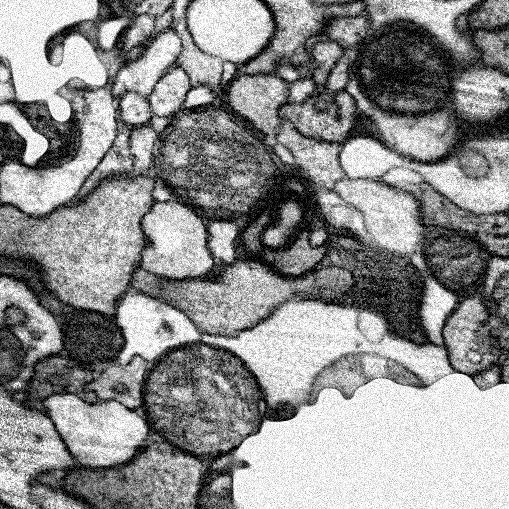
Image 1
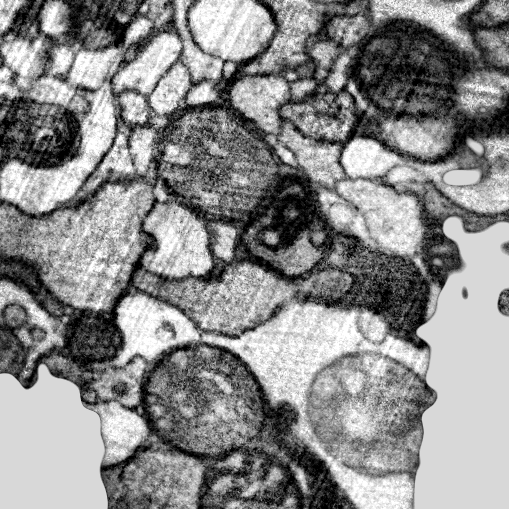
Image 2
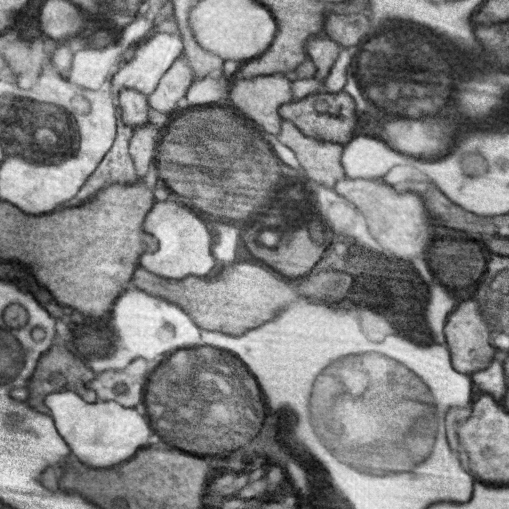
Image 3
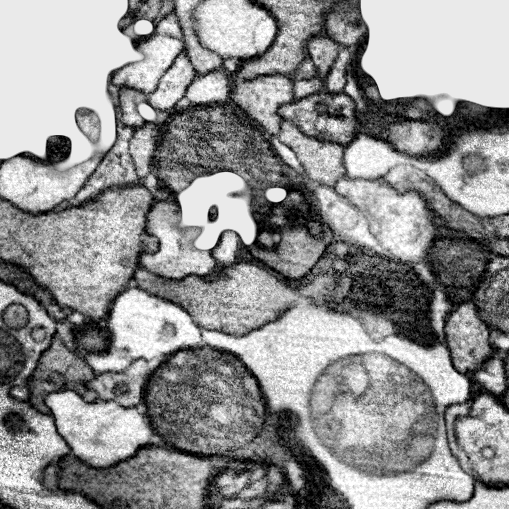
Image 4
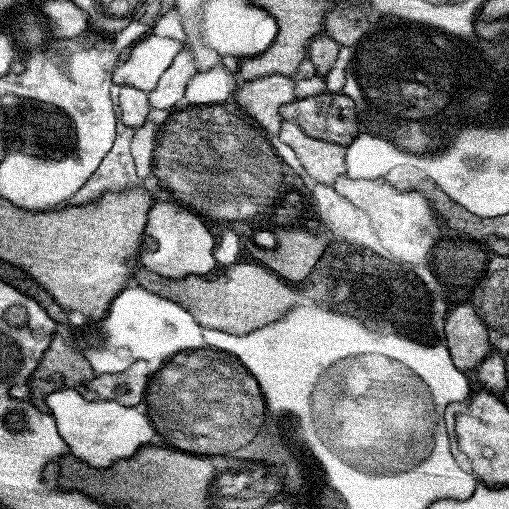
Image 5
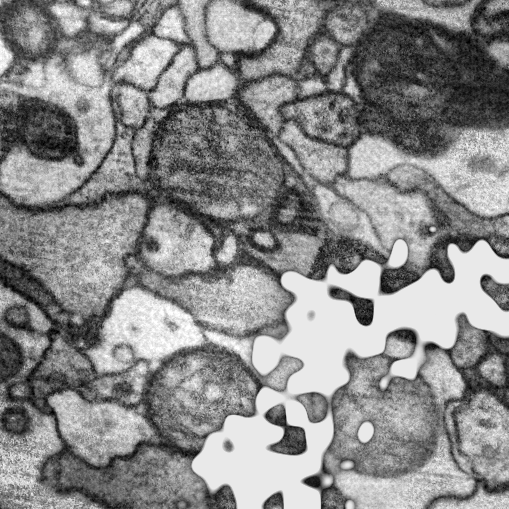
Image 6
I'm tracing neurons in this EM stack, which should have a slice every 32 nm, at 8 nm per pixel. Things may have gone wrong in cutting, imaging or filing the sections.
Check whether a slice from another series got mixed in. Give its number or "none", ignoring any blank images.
none

